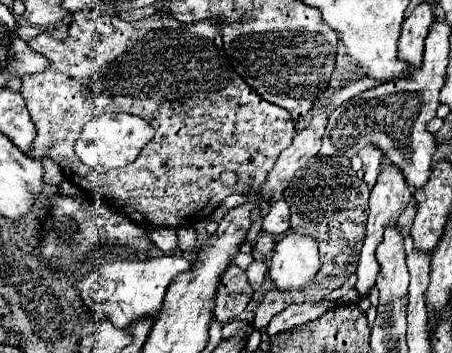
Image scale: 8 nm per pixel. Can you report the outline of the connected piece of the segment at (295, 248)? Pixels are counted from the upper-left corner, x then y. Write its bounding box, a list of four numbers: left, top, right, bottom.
[269,232,319,292]

